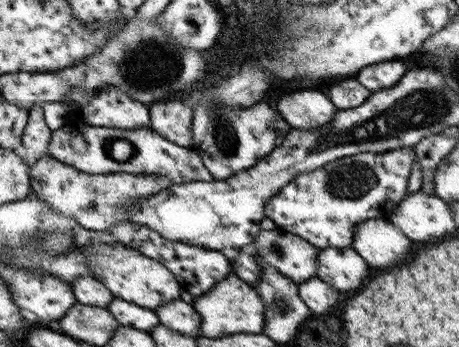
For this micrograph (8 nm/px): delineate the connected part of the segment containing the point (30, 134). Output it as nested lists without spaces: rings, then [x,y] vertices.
[[[40,105],[31,106],[28,109],[27,115],[28,118],[20,138],[23,149],[21,159],[29,169],[41,156],[49,155],[47,144],[50,140],[51,130],[43,122]]]

